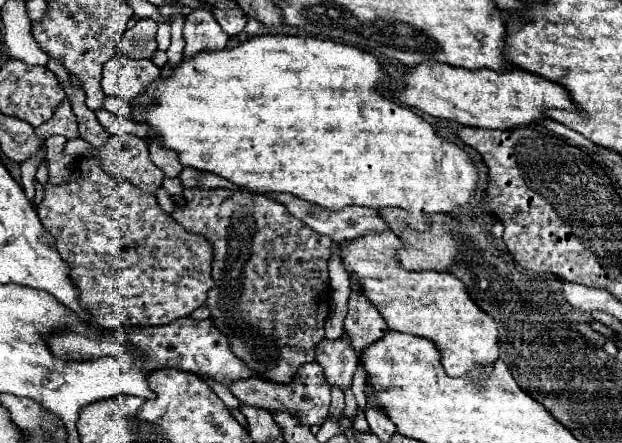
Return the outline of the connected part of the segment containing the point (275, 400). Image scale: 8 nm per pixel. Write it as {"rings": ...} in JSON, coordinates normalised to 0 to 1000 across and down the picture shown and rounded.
{"rings":[[[498,817],[482,835],[482,849],[469,867],[441,867],[441,862],[421,862],[418,853],[399,853],[386,862],[373,862],[370,885],[399,916],[424,921],[431,930],[447,930],[447,926],[463,926],[482,944],[486,957],[518,957],[527,916],[531,916],[531,871],[521,858],[518,826],[511,817]]]}

